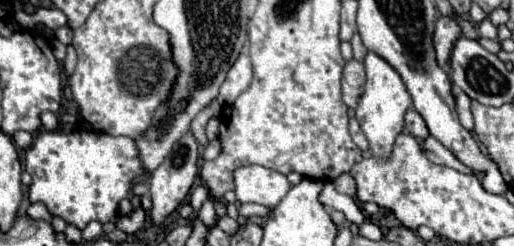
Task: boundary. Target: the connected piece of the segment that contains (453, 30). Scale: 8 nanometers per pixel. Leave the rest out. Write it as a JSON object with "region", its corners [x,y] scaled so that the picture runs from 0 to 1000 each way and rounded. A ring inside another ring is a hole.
{"region":[[[856,65],[848,89],[848,130],[844,130],[844,195],[848,195],[852,260],[860,276],[872,268],[872,236],[891,146],[899,146],[899,122],[891,106],[887,65]]]}

